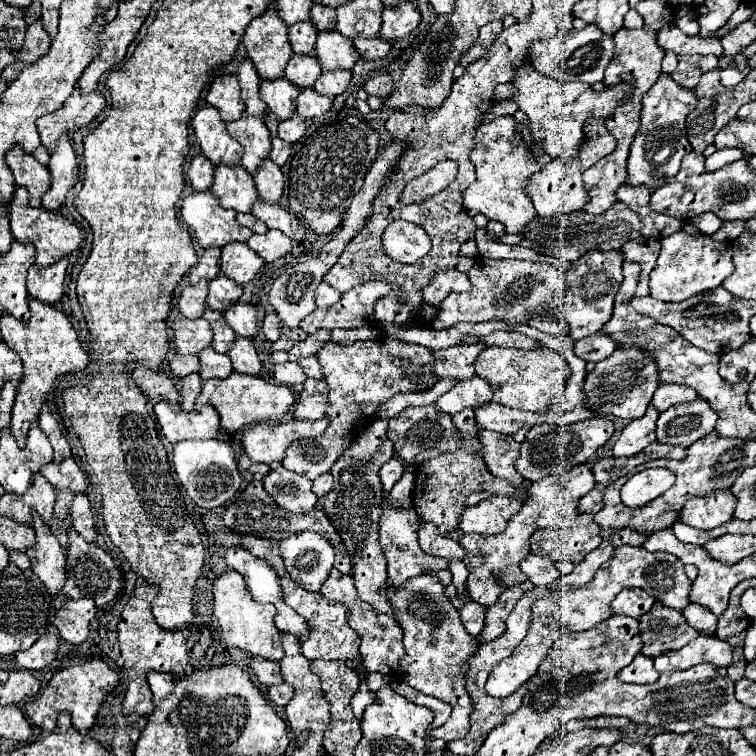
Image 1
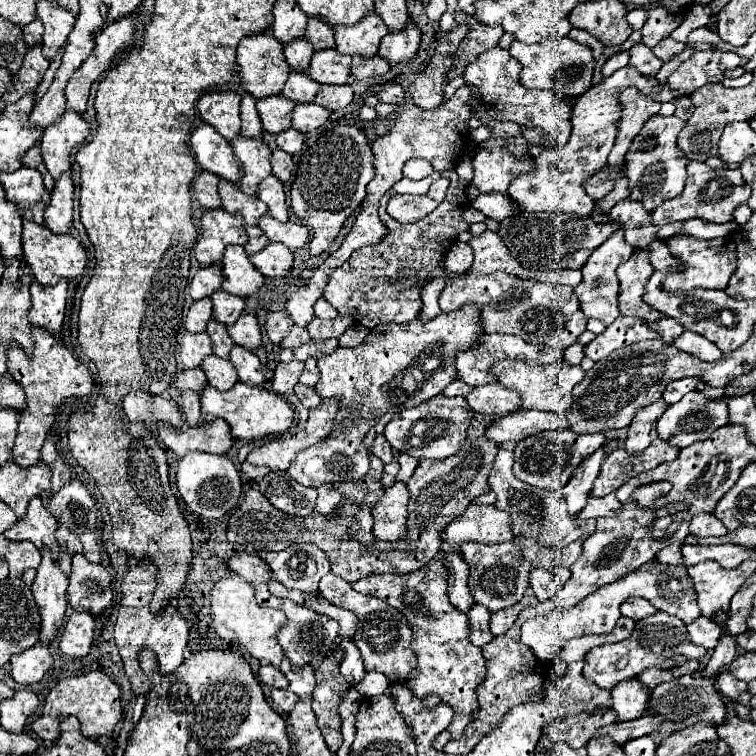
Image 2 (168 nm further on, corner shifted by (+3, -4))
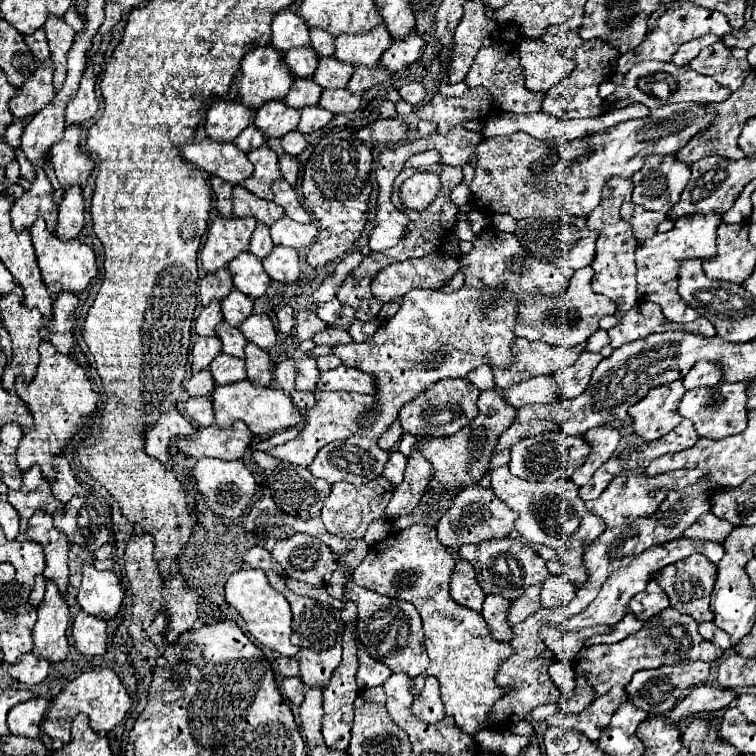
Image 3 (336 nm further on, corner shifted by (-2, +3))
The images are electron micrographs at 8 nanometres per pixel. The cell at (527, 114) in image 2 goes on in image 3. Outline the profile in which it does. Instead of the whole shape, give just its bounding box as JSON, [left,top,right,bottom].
[465,42,543,114]

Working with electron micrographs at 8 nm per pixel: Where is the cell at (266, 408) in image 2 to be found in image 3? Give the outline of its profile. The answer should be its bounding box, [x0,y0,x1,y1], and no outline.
[213,380,303,436]

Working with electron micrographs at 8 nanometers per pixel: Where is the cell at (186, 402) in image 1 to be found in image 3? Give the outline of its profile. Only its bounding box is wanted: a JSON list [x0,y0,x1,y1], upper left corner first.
[185,396,215,426]

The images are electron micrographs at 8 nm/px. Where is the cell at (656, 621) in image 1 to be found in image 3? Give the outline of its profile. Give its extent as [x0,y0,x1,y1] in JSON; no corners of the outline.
[571,608,723,696]

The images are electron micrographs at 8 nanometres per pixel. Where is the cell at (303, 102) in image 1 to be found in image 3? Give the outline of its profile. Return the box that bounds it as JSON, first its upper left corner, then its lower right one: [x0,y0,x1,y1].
[297,106,331,134]

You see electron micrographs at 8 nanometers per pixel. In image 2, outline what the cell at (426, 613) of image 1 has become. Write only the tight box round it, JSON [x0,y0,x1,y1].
[352,553,486,739]

